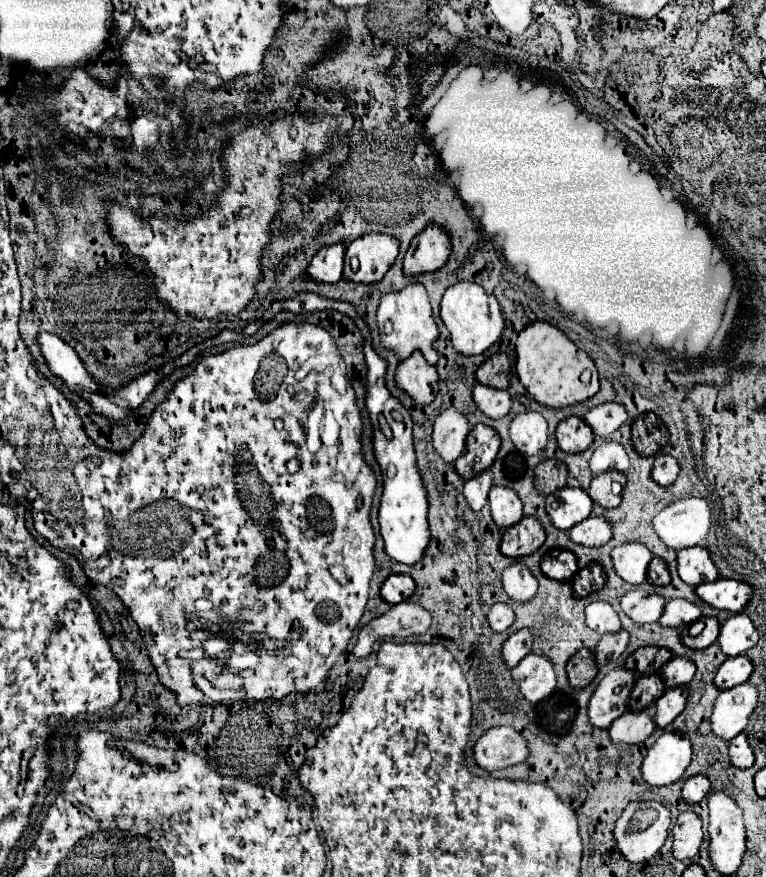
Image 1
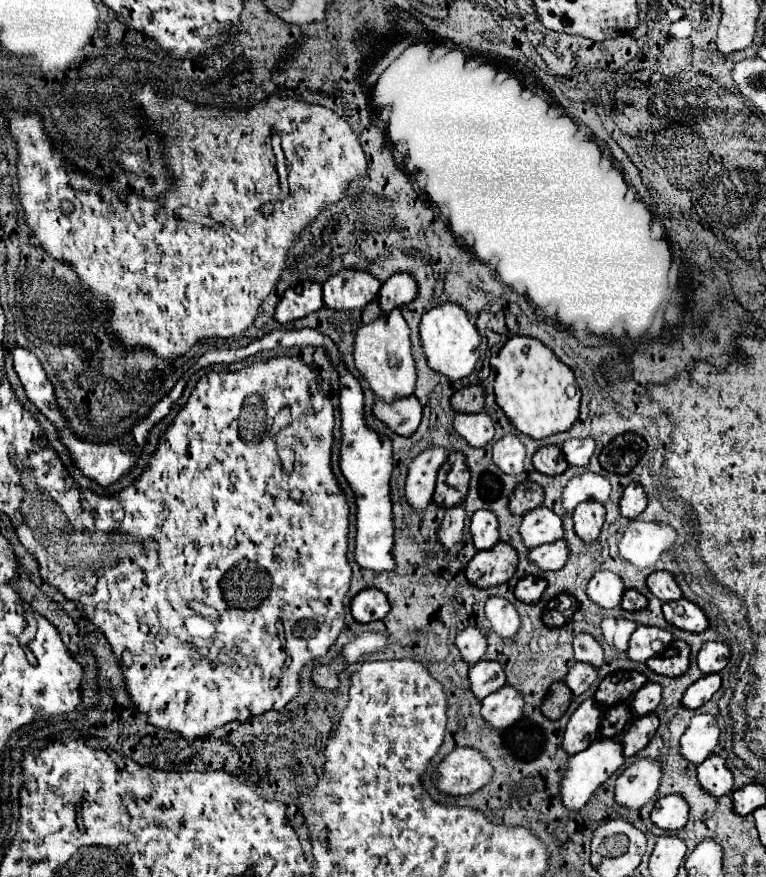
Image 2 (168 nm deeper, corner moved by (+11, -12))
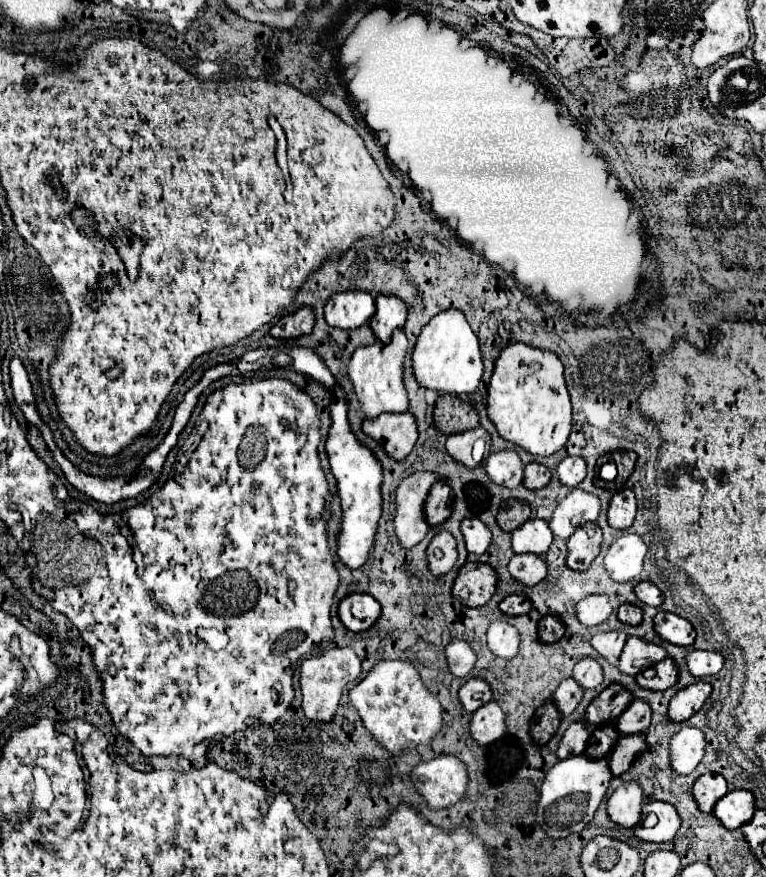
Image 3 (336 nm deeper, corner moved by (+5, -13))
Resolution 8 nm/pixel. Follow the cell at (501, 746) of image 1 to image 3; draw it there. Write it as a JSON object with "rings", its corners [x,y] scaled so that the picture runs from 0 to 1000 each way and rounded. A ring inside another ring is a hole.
{"rings":[[[577,861],[564,868],[551,868],[546,875],[540,875],[540,879],[535,881],[535,888],[543,893],[543,900],[559,913],[561,922],[577,922],[598,916],[611,900],[611,877],[606,868],[601,868],[593,861]]]}

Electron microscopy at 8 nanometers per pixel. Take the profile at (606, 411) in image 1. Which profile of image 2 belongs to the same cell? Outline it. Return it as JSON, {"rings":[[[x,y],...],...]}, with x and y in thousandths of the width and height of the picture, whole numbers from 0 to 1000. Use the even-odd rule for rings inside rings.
{"rings":[[[773,499],[739,502],[731,513],[734,513],[736,525],[742,527],[744,534],[762,534],[762,531],[768,531],[768,525],[775,515],[775,502]]]}

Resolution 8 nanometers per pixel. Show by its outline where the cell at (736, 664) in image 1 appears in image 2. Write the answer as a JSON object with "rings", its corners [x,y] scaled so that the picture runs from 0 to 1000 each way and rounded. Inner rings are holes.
{"rings":[[[924,769],[924,771],[916,771],[914,775],[909,775],[906,780],[901,780],[888,798],[888,803],[898,810],[909,810],[914,807],[916,803],[922,803],[930,791],[940,784],[940,771],[937,769]]]}

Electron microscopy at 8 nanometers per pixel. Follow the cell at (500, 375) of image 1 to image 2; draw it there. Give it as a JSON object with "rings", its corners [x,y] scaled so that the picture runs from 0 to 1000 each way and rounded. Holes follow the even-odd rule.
{"rings":[[[611,440],[598,445],[587,454],[587,463],[593,470],[606,470],[606,472],[624,472],[632,468],[632,445],[629,440]]]}

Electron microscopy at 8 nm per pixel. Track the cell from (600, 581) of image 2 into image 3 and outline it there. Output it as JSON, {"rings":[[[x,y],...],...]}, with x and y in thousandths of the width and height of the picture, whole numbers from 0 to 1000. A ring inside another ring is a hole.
{"rings":[[[775,676],[775,678],[762,681],[752,690],[752,694],[755,694],[755,706],[768,715],[791,708],[802,697],[802,692],[796,688],[796,681],[789,678],[789,676]]]}

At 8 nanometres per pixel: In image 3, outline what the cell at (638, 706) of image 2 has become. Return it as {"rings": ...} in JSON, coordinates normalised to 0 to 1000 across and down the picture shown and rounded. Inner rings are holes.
{"rings":[[[830,797],[807,818],[807,834],[815,836],[815,838],[841,836],[849,829],[849,815],[851,815],[849,804],[843,799],[838,799],[838,797]]]}

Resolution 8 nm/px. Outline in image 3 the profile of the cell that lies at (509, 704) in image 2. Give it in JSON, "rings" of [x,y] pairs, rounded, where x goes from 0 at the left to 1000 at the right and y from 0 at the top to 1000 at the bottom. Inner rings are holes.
{"rings":[[[650,799],[629,804],[614,822],[614,836],[627,849],[640,849],[661,838],[661,815]]]}

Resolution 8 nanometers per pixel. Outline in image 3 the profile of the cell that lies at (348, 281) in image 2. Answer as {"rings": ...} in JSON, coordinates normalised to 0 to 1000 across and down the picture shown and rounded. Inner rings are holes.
{"rings":[[[449,332],[436,334],[423,350],[428,371],[444,375],[465,375],[475,371],[491,357],[491,343],[480,332]]]}

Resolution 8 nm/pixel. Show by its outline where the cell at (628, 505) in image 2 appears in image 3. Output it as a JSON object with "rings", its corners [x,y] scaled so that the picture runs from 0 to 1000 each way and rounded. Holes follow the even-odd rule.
{"rings":[[[822,555],[804,560],[794,580],[794,596],[804,603],[820,603],[830,590],[830,564]]]}

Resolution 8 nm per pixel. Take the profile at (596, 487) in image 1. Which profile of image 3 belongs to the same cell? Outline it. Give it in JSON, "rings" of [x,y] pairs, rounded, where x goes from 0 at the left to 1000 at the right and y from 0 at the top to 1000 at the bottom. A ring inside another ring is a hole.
{"rings":[[[768,594],[760,601],[755,601],[749,610],[742,615],[742,644],[752,651],[762,651],[783,631],[783,619],[786,603],[781,601],[781,596]]]}

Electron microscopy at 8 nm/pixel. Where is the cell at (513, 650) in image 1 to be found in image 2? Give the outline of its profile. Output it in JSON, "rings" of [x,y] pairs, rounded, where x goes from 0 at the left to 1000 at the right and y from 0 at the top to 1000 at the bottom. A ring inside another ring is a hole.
{"rings":[[[627,753],[611,766],[614,787],[624,798],[632,798],[637,791],[653,787],[658,782],[658,762],[650,755]]]}

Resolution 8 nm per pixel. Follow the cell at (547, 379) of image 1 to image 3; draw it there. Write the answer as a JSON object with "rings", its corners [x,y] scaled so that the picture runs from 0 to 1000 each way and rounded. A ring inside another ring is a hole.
{"rings":[[[687,391],[655,398],[637,441],[637,475],[650,494],[695,519],[721,519],[747,494],[747,457],[736,432],[736,416],[721,403]]]}

